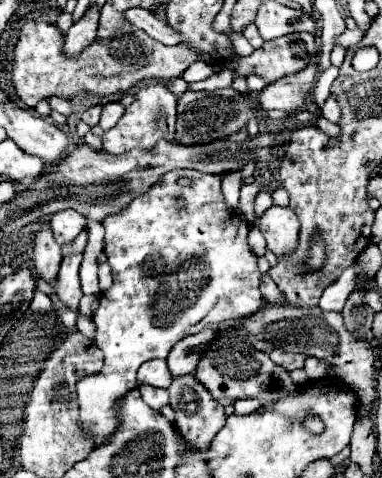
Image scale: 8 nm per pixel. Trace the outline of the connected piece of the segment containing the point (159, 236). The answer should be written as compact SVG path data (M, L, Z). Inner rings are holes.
M176 169L164 175L162 183L152 187L148 193L136 197L130 207L118 215L104 219L104 253L112 267L112 287L102 293L100 305L94 313L98 327L94 343L104 351L104 365L100 373L86 375L76 383L80 425L94 443L106 443L120 425L118 401L132 389L136 389L136 371L142 363L168 357L170 349L184 337L200 333L212 323L226 319L238 319L252 315L262 304L257 256L248 247L250 225L240 219L236 211L226 209L222 195L222 175L198 173L190 169ZM188 177L192 185L180 185ZM184 199L186 207L180 211L176 201Z

